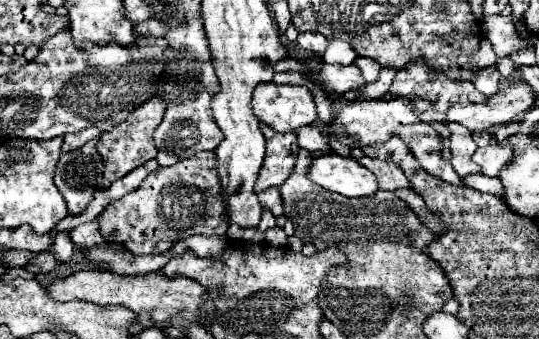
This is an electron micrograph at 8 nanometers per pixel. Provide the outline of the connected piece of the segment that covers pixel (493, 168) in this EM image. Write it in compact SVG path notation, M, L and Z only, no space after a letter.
M492 144L486 148L478 148L472 154L472 162L476 162L482 168L482 174L486 176L498 176L498 172L502 170L502 166L506 166L512 158L512 148L508 146L500 146L500 144Z

